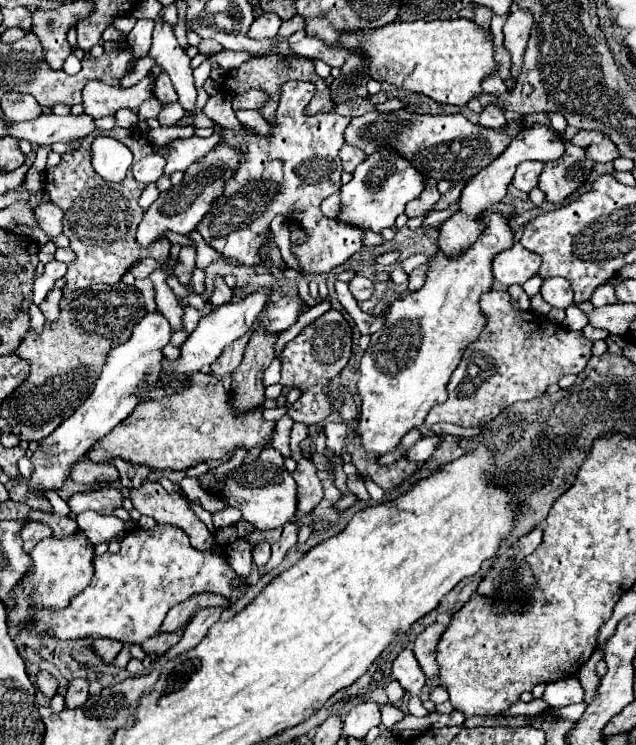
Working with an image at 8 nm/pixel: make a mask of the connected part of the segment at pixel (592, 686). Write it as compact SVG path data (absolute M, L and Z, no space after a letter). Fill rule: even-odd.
M595 650L589 660L580 668L578 679L581 682L584 690L584 701L589 704L591 700L594 700L597 692L597 686L601 682L601 678L596 673L596 663L603 659L603 651Z

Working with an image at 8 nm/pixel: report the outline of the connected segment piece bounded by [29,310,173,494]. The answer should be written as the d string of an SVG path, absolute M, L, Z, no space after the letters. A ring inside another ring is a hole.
M147 312L133 328L133 336L123 344L109 352L101 374L97 378L95 390L91 396L73 412L71 418L67 418L51 436L47 436L39 448L33 452L31 462L35 464L33 478L29 480L29 488L37 494L43 494L43 490L57 490L63 486L63 482L69 478L67 472L71 470L71 464L81 460L85 452L99 442L103 436L107 436L119 422L123 422L137 404L141 404L141 386L147 384L147 388L155 388L159 380L159 366L163 360L163 348L171 342L171 326L167 318L161 312Z

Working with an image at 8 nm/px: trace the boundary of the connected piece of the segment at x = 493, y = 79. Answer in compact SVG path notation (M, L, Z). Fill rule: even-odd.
M489 74L481 82L481 90L487 92L487 94L497 94L497 96L505 96L507 94L507 86L503 84L503 80L497 74Z

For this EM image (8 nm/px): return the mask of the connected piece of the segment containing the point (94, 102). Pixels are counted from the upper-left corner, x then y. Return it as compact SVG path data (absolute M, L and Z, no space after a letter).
M145 76L131 88L117 88L103 82L87 82L83 88L83 108L85 114L93 118L113 116L119 108L139 108L141 102L151 98L151 84L155 82L153 76Z

